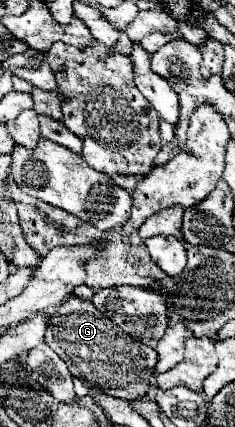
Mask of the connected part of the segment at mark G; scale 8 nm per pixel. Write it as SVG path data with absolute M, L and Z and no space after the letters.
M70 295L56 309L56 313L50 317L48 327L46 327L46 343L64 359L70 373L74 377L78 377L88 389L98 389L98 391L118 397L118 399L140 399L140 397L148 395L150 377L156 369L156 351L152 347L132 339L130 335L126 335L126 331L116 327L116 323L112 323L108 317L104 317L104 313L96 311L94 303L90 303L88 299Z

